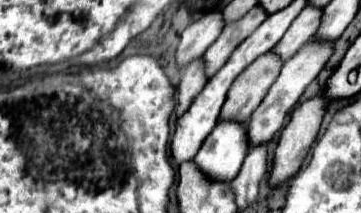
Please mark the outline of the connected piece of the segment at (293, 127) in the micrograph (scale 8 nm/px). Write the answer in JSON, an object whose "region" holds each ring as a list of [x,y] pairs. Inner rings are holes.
{"region":[[[318,94],[316,98],[302,102],[292,112],[292,118],[290,118],[288,126],[282,130],[280,142],[278,142],[276,150],[274,150],[274,162],[272,162],[272,170],[270,170],[270,176],[268,176],[268,184],[272,188],[278,188],[282,182],[292,178],[300,170],[302,160],[306,158],[306,154],[308,154],[308,150],[310,150],[310,146],[312,146],[312,142],[314,142],[314,138],[318,134],[318,128],[320,128],[320,122],[324,118],[326,108],[328,108],[328,100],[322,94]]]}

